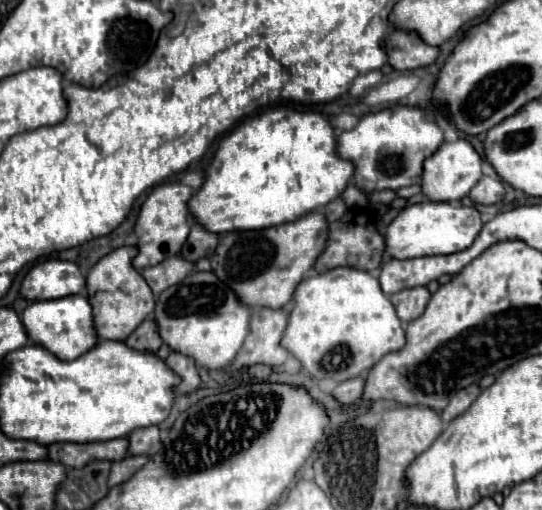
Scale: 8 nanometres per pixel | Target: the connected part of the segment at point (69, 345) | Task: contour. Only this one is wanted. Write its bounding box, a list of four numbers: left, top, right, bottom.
[21,294,97,360]

